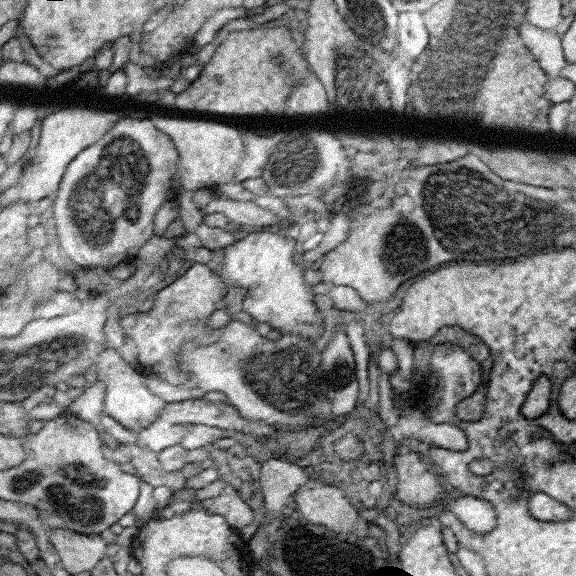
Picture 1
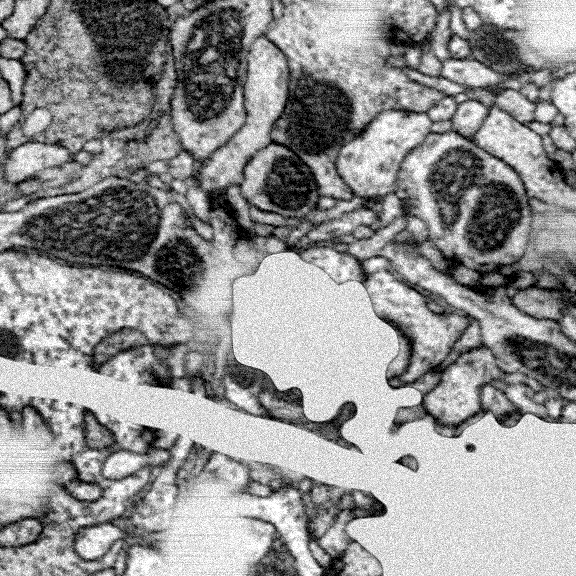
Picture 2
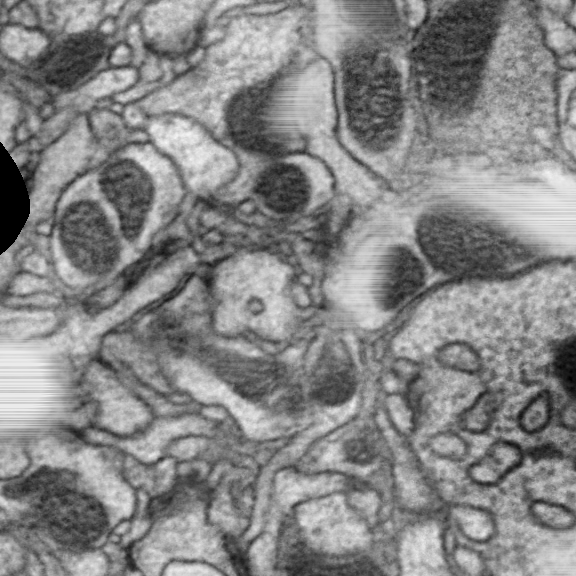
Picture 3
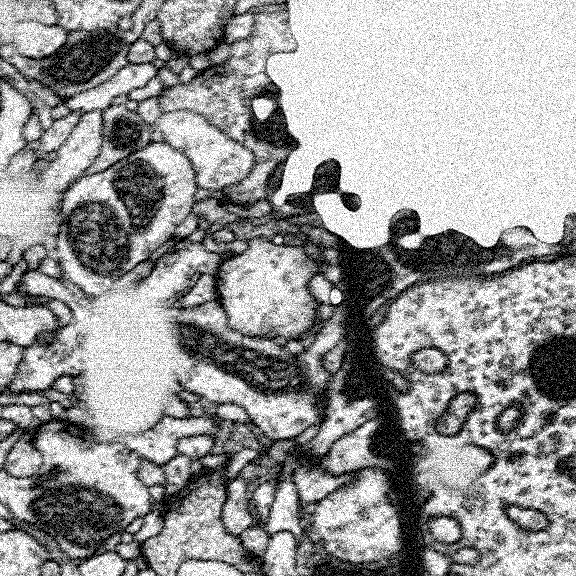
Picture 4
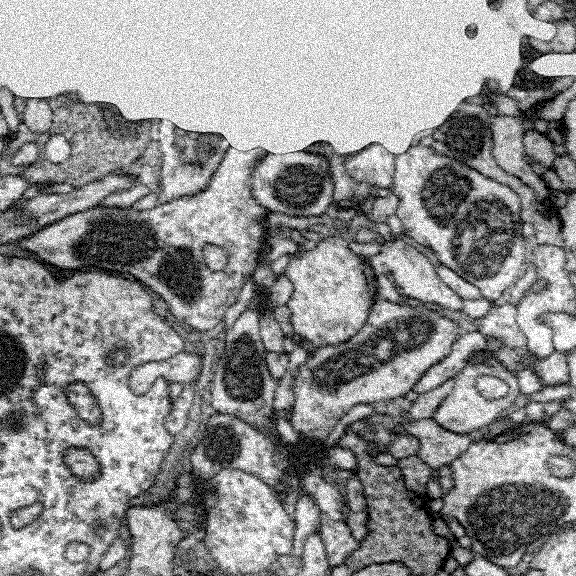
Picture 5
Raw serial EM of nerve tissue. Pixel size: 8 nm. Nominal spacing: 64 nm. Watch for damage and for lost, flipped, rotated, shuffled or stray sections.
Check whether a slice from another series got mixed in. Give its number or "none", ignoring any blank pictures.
none

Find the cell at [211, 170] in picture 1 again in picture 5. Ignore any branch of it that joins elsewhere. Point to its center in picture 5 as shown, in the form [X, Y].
[376, 165]

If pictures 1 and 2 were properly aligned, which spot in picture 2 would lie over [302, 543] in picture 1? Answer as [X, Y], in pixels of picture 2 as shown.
[268, 572]

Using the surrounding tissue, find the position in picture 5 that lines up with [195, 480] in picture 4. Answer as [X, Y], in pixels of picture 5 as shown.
[395, 482]

